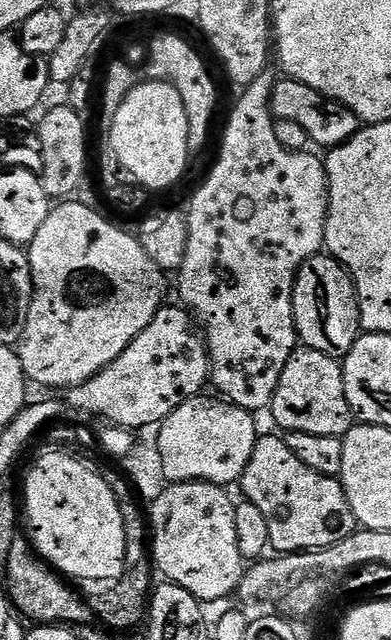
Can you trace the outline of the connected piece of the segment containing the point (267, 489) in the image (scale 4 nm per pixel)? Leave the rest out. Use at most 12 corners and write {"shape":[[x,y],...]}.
{"shape":[[259,438],[240,480],[278,553],[318,551],[356,524],[341,478]]}

